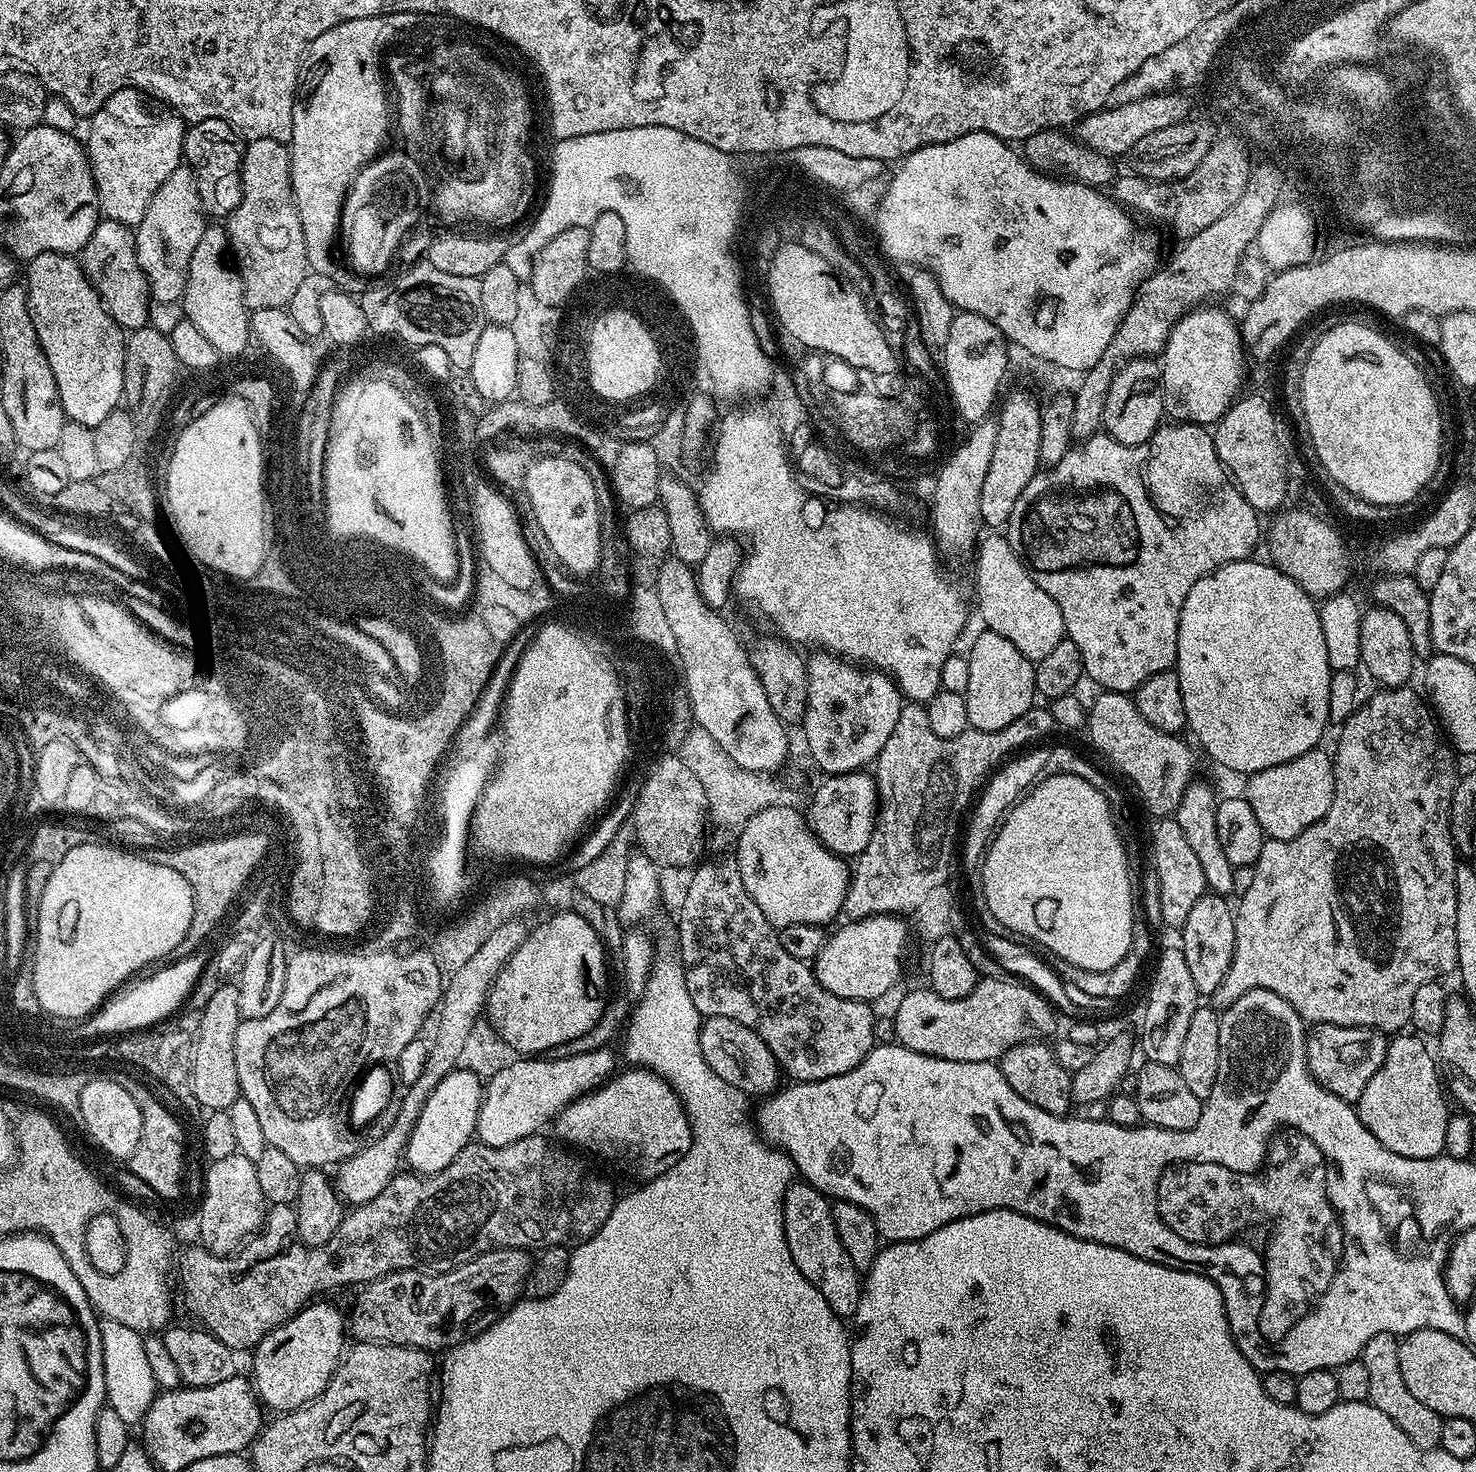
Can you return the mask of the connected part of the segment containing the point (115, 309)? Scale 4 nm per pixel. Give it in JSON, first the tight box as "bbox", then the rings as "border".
{"bbox":[78,219,150,330],"border":[[[101,219],[90,242],[78,254],[80,267],[92,283],[92,289],[100,295],[104,308],[114,318],[114,322],[124,330],[145,327],[150,320],[150,293],[146,274],[138,264],[136,253],[136,233],[131,227],[117,220]]]}

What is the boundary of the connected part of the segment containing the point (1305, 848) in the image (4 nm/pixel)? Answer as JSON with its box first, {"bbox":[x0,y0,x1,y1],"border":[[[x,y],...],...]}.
{"bbox":[1211,686,1458,1034],"border":[[[1405,686],[1403,688],[1381,687],[1376,691],[1380,692],[1374,693],[1365,704],[1363,701],[1339,729],[1339,732],[1341,731],[1340,741],[1336,744],[1336,752],[1334,751],[1334,782],[1336,785],[1334,786],[1334,802],[1330,802],[1330,810],[1326,810],[1326,814],[1318,822],[1314,822],[1314,826],[1302,830],[1302,834],[1298,834],[1294,838],[1290,838],[1289,840],[1265,839],[1262,846],[1262,854],[1258,854],[1256,863],[1252,865],[1254,879],[1250,881],[1250,890],[1239,893],[1238,900],[1240,900],[1240,905],[1237,903],[1234,908],[1234,915],[1236,917],[1236,921],[1234,922],[1234,958],[1230,962],[1230,970],[1226,970],[1226,978],[1222,978],[1222,986],[1218,986],[1218,990],[1214,990],[1211,994],[1211,1007],[1223,1010],[1234,1002],[1238,1002],[1238,998],[1242,998],[1242,994],[1246,994],[1255,988],[1261,988],[1262,990],[1270,990],[1274,994],[1278,994],[1278,998],[1286,998],[1286,1002],[1290,1002],[1290,1006],[1294,1006],[1294,1010],[1298,1010],[1300,1017],[1309,1025],[1333,1024],[1334,1026],[1354,1026],[1355,1028],[1373,1028],[1375,1032],[1383,1032],[1385,1034],[1396,1034],[1409,1027],[1410,1006],[1414,1003],[1414,993],[1418,990],[1418,986],[1422,986],[1431,980],[1440,980],[1444,978],[1447,972],[1450,972],[1450,974],[1456,972],[1458,937],[1454,934],[1454,921],[1456,921],[1454,874],[1456,873],[1456,865],[1458,863],[1458,853],[1454,842],[1450,838],[1450,822],[1448,819],[1450,818],[1452,791],[1458,779],[1458,771],[1456,772],[1457,757],[1454,755],[1453,749],[1446,743],[1445,737],[1442,735],[1441,729],[1434,719],[1433,709],[1426,703],[1425,697],[1423,695],[1420,697],[1412,689],[1412,686]]]}

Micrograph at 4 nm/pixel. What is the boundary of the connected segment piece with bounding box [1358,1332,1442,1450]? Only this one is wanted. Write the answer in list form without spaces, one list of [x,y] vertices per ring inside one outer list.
[[[1383,1332],[1374,1334],[1374,1338],[1370,1338],[1370,1342],[1366,1342],[1366,1346],[1361,1350],[1358,1358],[1366,1366],[1370,1381],[1367,1403],[1382,1410],[1382,1414],[1386,1414],[1386,1418],[1390,1418],[1390,1422],[1394,1422],[1394,1426],[1398,1426],[1398,1430],[1402,1430],[1402,1434],[1406,1434],[1406,1438],[1410,1438],[1410,1442],[1414,1442],[1416,1448],[1439,1449],[1442,1417],[1434,1410],[1430,1410],[1430,1406],[1422,1406],[1422,1402],[1418,1402],[1414,1394],[1410,1394],[1402,1378],[1402,1366],[1398,1366],[1399,1349],[1400,1340],[1394,1334]]]

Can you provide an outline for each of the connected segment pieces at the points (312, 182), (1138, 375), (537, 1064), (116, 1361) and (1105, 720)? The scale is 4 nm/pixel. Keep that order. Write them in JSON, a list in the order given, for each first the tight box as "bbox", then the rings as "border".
[{"bbox":[292,12,413,275],"border":[[[390,12],[386,16],[354,18],[326,30],[326,34],[318,34],[318,38],[314,38],[304,54],[292,115],[292,193],[298,206],[298,218],[302,222],[302,238],[306,238],[308,266],[318,274],[333,275],[332,236],[334,240],[348,189],[352,187],[356,175],[381,155],[385,147],[383,144],[388,136],[390,100],[389,97],[388,100],[384,97],[386,76],[382,71],[382,61],[385,59],[386,49],[397,39],[398,33],[407,29],[413,20],[413,13],[410,12]]]},{"bbox":[1102,356,1166,446],"border":[[[1146,356],[1128,360],[1117,369],[1105,398],[1102,428],[1107,435],[1113,436],[1126,446],[1134,446],[1149,440],[1157,428],[1161,427],[1166,409],[1164,383],[1160,380],[1160,370],[1161,365],[1155,359]]]},{"bbox":[476,1046,617,1148],"border":[[[608,1046],[557,1061],[516,1058],[505,1063],[502,1070],[491,1073],[484,1089],[484,1101],[476,1123],[479,1143],[497,1148],[537,1135],[555,1121],[563,1108],[611,1080],[617,1068],[616,1056]]]},{"bbox":[100,1320,158,1426],"border":[[[100,1320],[100,1338],[102,1340],[102,1366],[104,1367],[104,1394],[107,1407],[121,1416],[122,1422],[136,1426],[143,1421],[146,1410],[158,1395],[154,1374],[150,1362],[146,1359],[144,1336],[122,1326],[122,1322]]]},{"bbox":[1086,691,1196,817],"border":[[[1101,691],[1099,695],[1100,697],[1093,704],[1090,704],[1090,707],[1087,709],[1086,733],[1088,732],[1089,738],[1092,739],[1093,746],[1126,779],[1132,780],[1133,786],[1140,791],[1140,796],[1144,799],[1145,806],[1153,812],[1153,817],[1171,817],[1175,813],[1182,794],[1194,780],[1192,771],[1196,768],[1196,756],[1192,753],[1193,745],[1191,743],[1188,745],[1186,741],[1180,740],[1184,738],[1181,738],[1179,735],[1163,732],[1154,726],[1150,726],[1150,722],[1146,722],[1146,718],[1142,718],[1135,699],[1131,695],[1122,692],[1106,691]]]}]

